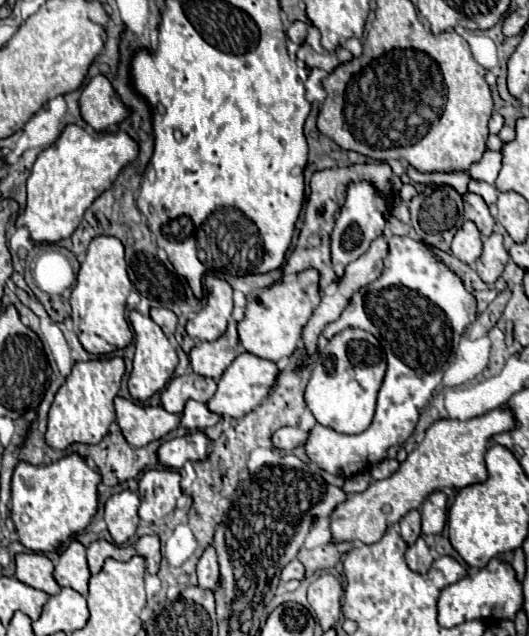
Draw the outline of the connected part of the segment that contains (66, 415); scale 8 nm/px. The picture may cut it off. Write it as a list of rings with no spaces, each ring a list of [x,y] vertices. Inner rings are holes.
[[[114,356],[114,358],[94,358],[88,362],[76,362],[72,366],[70,376],[66,378],[66,382],[60,386],[60,390],[56,392],[56,398],[50,406],[50,414],[48,414],[48,430],[46,430],[46,442],[56,448],[56,450],[64,450],[68,448],[72,442],[84,442],[84,444],[96,444],[104,438],[104,434],[108,432],[108,426],[114,422],[114,404],[112,400],[116,398],[118,390],[120,390],[120,382],[124,376],[124,360]]]

